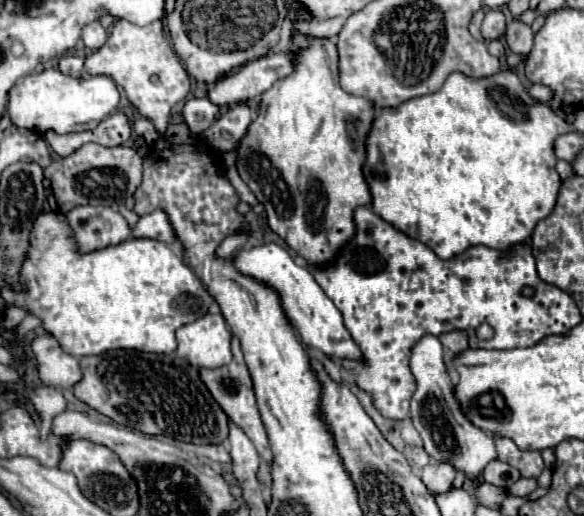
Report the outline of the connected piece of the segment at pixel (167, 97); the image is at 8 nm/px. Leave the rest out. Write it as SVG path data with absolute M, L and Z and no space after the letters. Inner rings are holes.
M116 20L106 44L84 58L82 72L92 76L110 76L120 88L124 88L126 98L138 108L138 112L154 122L158 132L164 132L166 118L170 116L172 108L190 92L190 78L164 34L162 20L154 20L148 26L136 26L128 20Z

